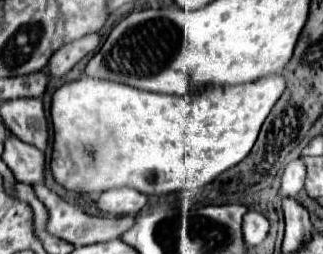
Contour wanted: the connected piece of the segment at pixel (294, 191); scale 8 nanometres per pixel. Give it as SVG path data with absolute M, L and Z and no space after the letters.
M295 159L283 171L281 187L279 187L281 197L297 197L299 191L303 189L303 181L305 181L305 167L301 159Z

